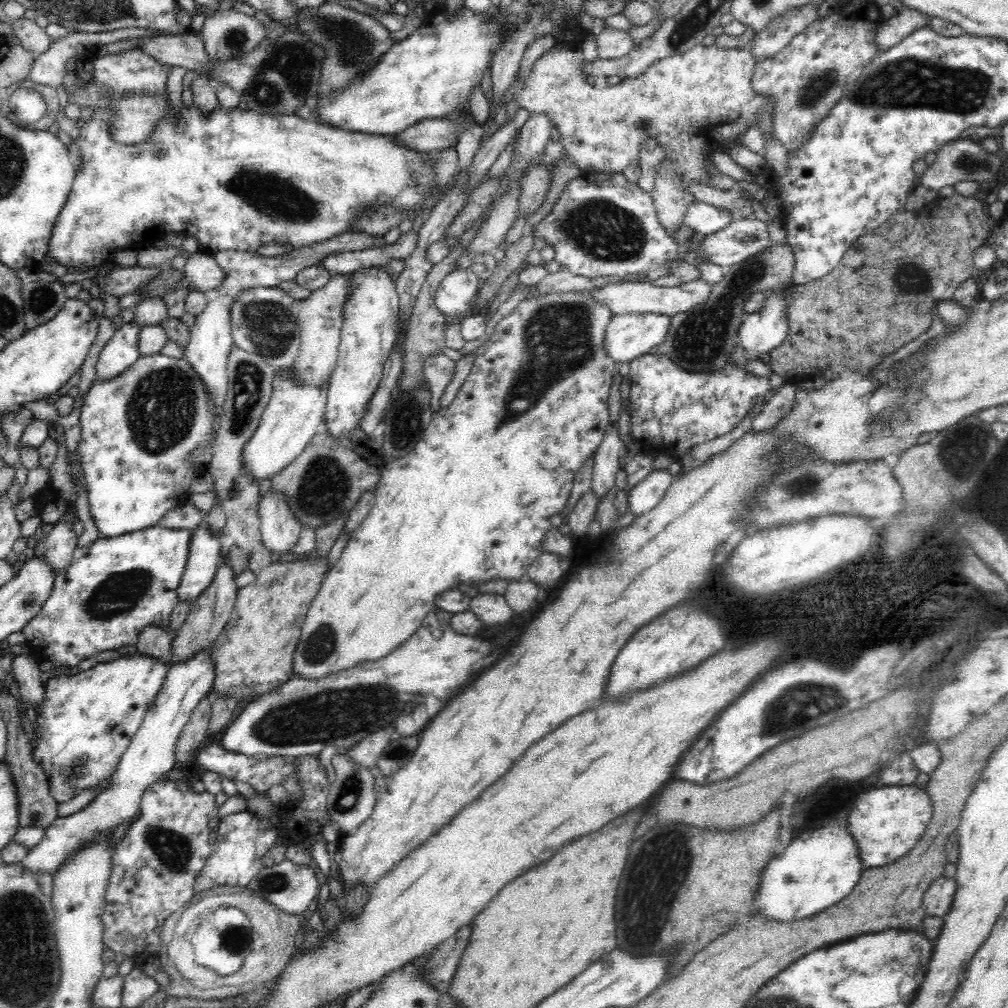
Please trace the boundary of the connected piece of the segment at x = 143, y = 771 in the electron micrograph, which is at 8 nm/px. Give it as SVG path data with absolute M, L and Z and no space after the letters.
M210 649L196 653L187 661L176 663L168 670L154 703L144 715L142 724L123 752L108 786L82 809L65 817L58 817L46 830L43 840L29 850L20 867L37 876L55 875L80 849L98 845L108 839L120 824L138 814L144 791L174 768L174 748L184 725L190 720L198 704L208 696L214 682L214 663Z

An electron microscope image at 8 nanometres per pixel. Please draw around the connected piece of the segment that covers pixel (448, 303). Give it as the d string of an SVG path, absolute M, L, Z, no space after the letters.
M452 271L442 279L434 304L446 318L471 314L481 283L473 271Z

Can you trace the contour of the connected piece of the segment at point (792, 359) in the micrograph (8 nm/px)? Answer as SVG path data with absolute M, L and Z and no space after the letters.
M957 192L952 197L933 200L917 211L903 212L900 209L888 222L881 224L871 233L858 238L848 249L848 252L844 254L840 264L830 274L808 284L794 287L789 294L781 293L780 295L784 297L784 311L786 311L786 321L788 321L788 336L778 348L775 348L774 352L769 354L773 372L778 376L785 377L787 381L792 381L792 376L798 376L798 374L802 376L802 374L816 374L816 372L818 372L818 376L822 374L822 382L833 381L839 372L846 367L858 367L862 371L880 364L886 356L895 353L906 342L910 342L916 336L920 336L922 332L926 332L928 326L932 324L932 316L928 310L940 300L953 298L954 291L962 282L978 275L973 263L973 254L977 248L987 244L989 234L992 231L989 216L985 214L984 210L983 204L975 197L966 198Z

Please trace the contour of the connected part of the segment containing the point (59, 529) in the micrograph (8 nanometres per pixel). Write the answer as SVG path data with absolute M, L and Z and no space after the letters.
M68 504L67 510L54 522L45 538L46 560L54 573L68 567L73 558L79 537L72 528L76 520L79 520L76 509L73 504Z

